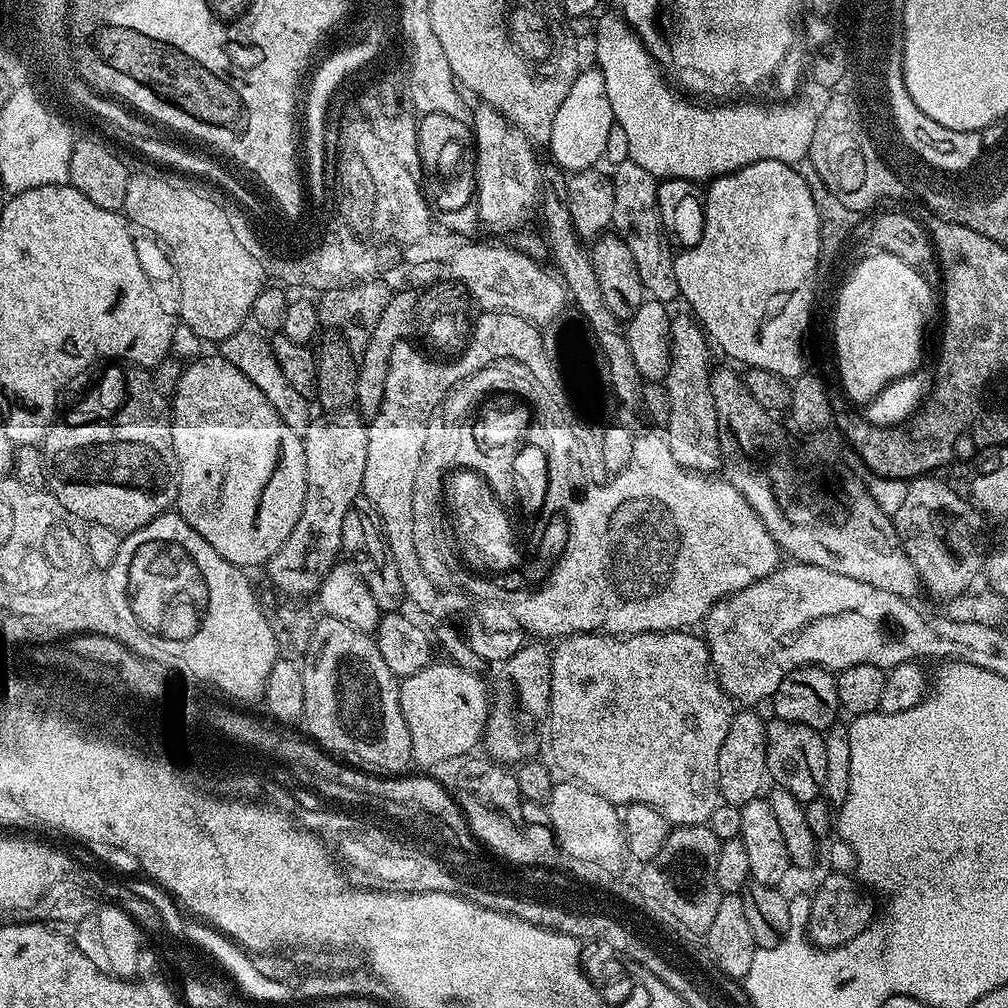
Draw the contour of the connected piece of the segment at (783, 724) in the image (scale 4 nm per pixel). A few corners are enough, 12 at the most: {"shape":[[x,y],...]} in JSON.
{"shape":[[773,719],[766,728],[771,783],[798,801],[829,783],[817,729]]}

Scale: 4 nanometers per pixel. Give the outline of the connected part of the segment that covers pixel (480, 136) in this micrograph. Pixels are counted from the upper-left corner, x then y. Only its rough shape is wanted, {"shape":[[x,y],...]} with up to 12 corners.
{"shape":[[493,107],[472,124],[474,204],[508,232],[542,196],[535,147]]}

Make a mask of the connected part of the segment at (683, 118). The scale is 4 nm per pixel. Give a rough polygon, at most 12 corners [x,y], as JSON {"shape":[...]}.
{"shape":[[619,15],[594,64],[627,159],[702,184],[808,155],[812,119],[699,108]]}

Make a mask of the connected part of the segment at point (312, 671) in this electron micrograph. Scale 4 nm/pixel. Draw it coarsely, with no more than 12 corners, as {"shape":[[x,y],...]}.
{"shape":[[316,620],[307,735],[365,772],[404,774],[414,738],[375,639]]}

